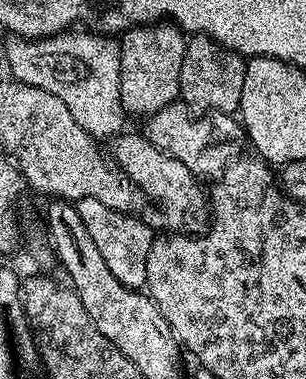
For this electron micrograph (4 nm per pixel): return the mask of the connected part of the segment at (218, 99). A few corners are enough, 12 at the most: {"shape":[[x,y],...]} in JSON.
{"shape":[[190,37],[180,97],[236,115],[245,63],[211,37]]}

